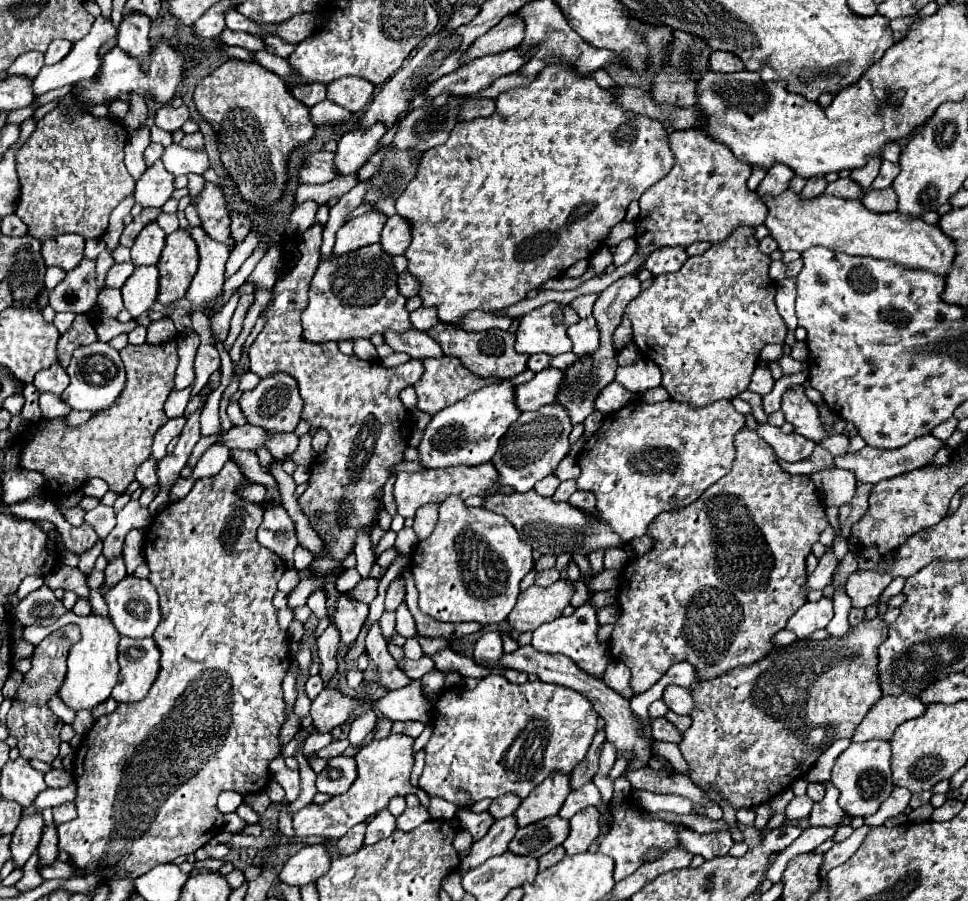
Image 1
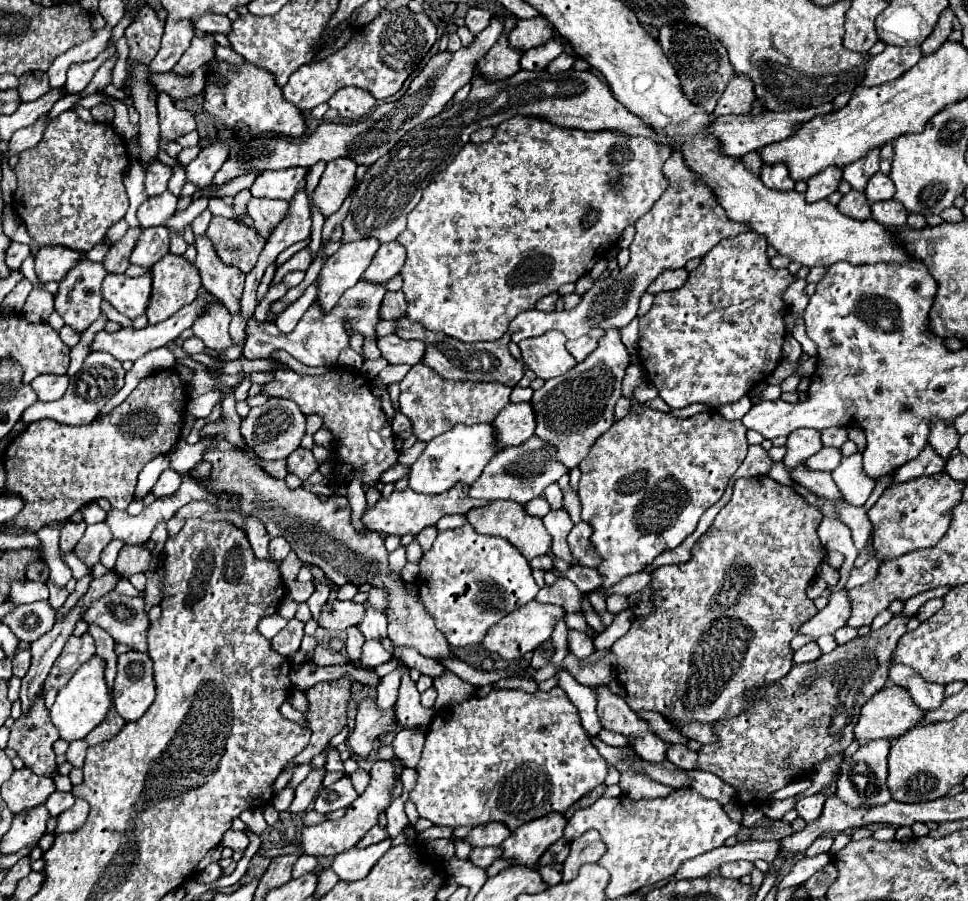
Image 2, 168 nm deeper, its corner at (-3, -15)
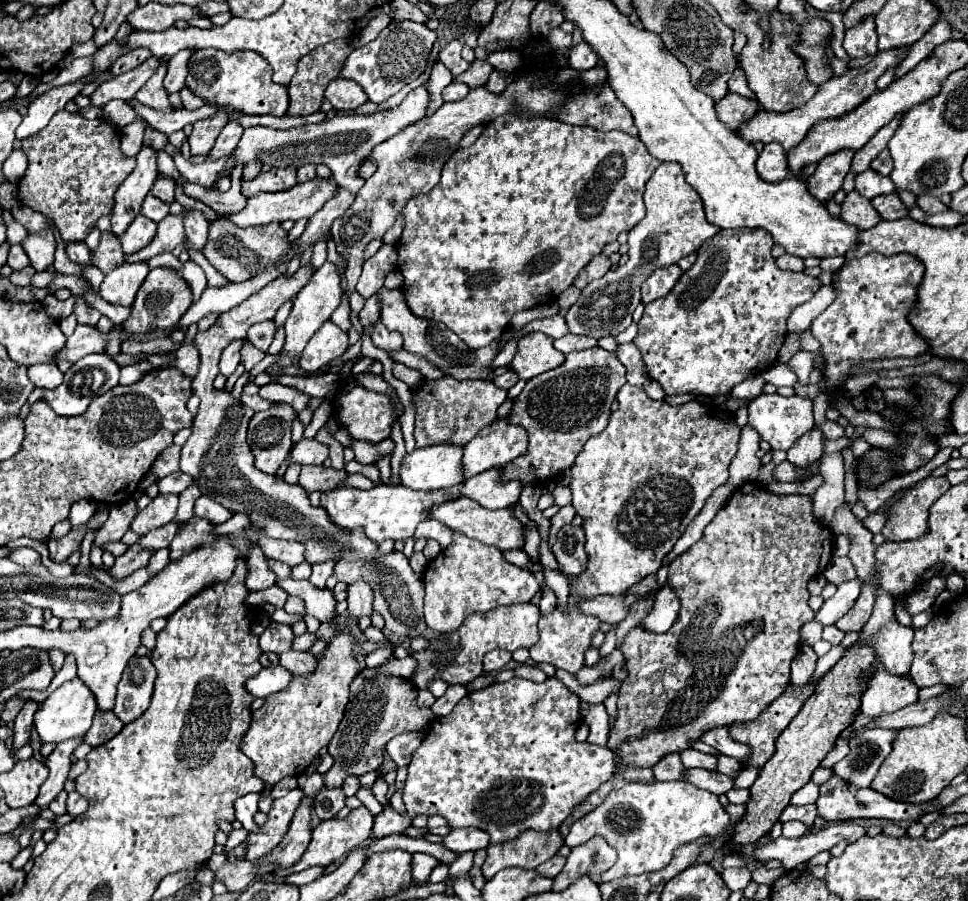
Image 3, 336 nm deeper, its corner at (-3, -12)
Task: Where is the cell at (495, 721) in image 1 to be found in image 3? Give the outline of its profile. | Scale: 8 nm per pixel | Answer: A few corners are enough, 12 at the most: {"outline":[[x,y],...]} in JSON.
{"outline":[[513,677],[413,753],[405,815],[489,843],[557,831],[615,773],[579,697]]}

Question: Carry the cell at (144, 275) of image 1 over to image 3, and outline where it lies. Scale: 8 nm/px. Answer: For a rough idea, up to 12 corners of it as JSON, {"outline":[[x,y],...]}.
{"outline":[[123,263],[105,275],[99,293],[131,307],[147,263]]}

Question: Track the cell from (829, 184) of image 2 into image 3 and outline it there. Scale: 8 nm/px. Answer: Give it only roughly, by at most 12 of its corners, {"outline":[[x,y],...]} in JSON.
{"outline":[[853,149],[823,157],[809,193],[831,199],[851,167]]}

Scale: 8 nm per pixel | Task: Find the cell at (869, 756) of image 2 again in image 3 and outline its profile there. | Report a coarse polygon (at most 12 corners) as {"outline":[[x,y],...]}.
{"outline":[[865,729],[833,769],[869,787],[889,755],[895,731]]}

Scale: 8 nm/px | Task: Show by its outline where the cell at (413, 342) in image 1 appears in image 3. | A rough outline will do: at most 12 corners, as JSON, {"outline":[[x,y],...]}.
{"outline":[[381,321],[369,337],[383,351],[403,347],[401,333],[385,329]]}

